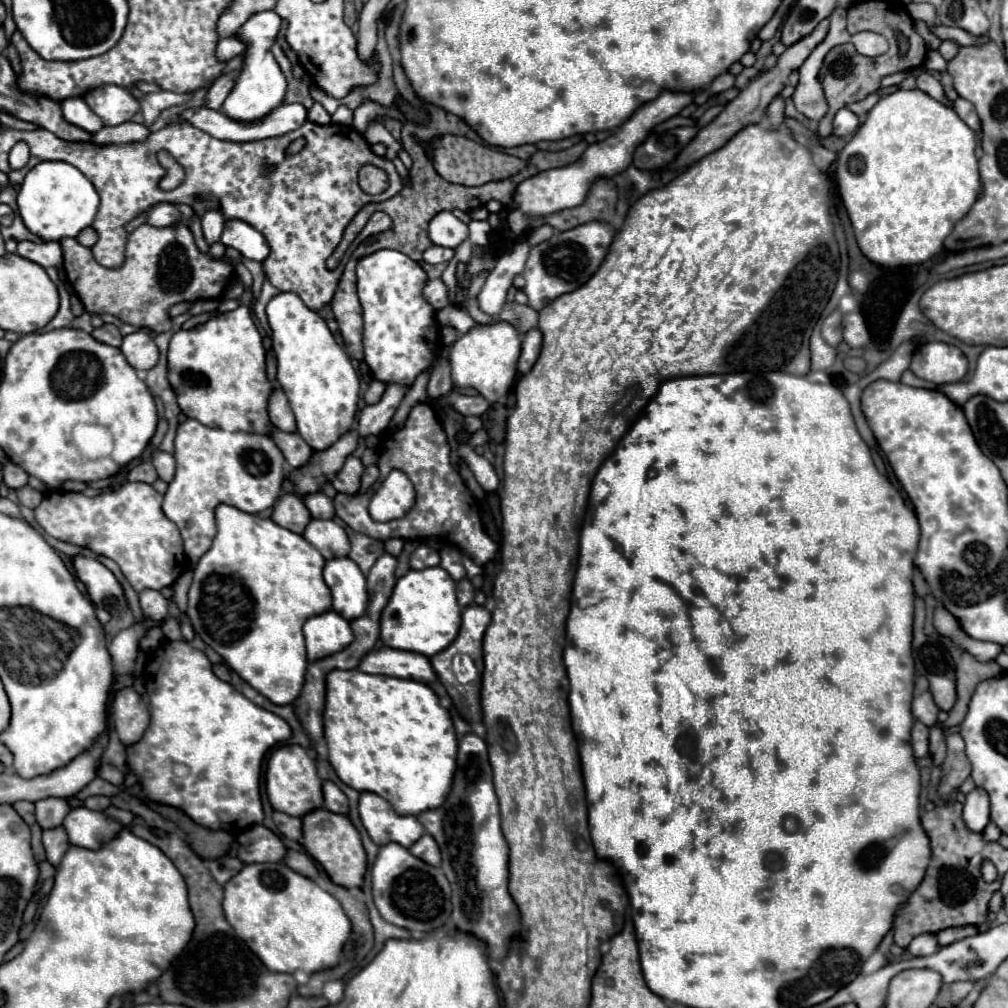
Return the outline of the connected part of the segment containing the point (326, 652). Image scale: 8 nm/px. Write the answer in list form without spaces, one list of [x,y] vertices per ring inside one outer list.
[[[327,611],[307,619],[303,625],[303,635],[309,661],[329,657],[345,649],[353,641],[349,623],[335,611]]]

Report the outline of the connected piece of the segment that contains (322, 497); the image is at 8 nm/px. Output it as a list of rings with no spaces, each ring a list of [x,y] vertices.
[[[325,493],[307,495],[307,497],[303,497],[303,503],[311,511],[311,517],[315,517],[315,519],[333,519],[333,515],[335,515],[333,501]]]

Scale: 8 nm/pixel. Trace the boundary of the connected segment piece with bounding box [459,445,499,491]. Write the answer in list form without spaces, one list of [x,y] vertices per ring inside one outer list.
[[[461,445],[461,447],[459,447],[459,457],[465,459],[465,463],[467,463],[467,465],[471,467],[471,471],[475,473],[477,483],[479,483],[485,491],[495,491],[495,489],[497,489],[497,485],[499,485],[497,473],[493,471],[491,463],[489,463],[485,457],[477,455],[477,453],[475,453],[471,447],[467,447],[467,445]]]

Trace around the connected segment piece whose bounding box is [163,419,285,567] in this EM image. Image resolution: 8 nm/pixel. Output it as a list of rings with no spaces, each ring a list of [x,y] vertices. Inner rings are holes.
[[[187,419],[177,429],[175,461],[177,473],[165,493],[163,513],[179,527],[191,567],[195,567],[201,555],[211,547],[217,533],[217,505],[229,503],[245,513],[265,511],[275,505],[285,481],[285,457],[281,457],[271,437],[243,431],[229,433],[201,425],[195,419]]]

